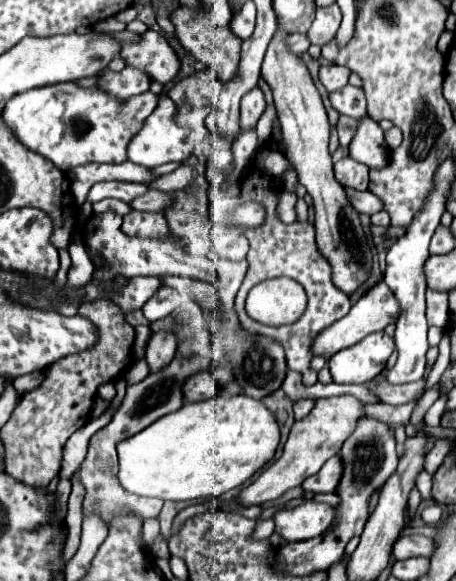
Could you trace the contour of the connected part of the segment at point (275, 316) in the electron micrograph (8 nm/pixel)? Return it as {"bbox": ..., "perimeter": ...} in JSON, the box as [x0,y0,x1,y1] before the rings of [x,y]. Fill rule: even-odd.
{"bbox":[246,278,307,328],"perimeter":[[[272,278],[256,284],[246,300],[252,320],[274,328],[295,323],[306,310],[307,294],[290,278]]]}

